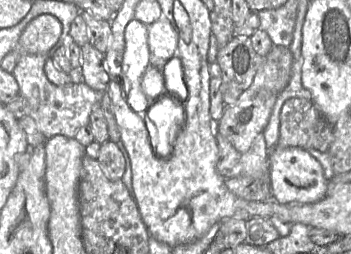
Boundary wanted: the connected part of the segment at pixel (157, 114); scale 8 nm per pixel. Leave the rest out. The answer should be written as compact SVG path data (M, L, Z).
M166 91L166 93L158 99L151 102L146 114L150 122L152 122L155 125L154 136L157 137L159 143L162 144L160 134L171 135L171 141L174 135L175 143L176 137L179 131L181 130L180 123L182 118L182 109L179 102L177 102L176 99L172 98L168 91Z

